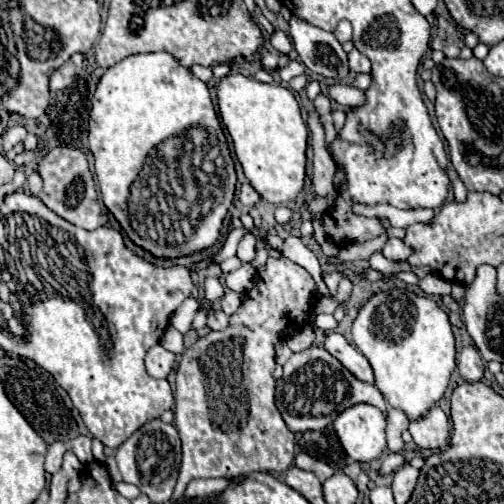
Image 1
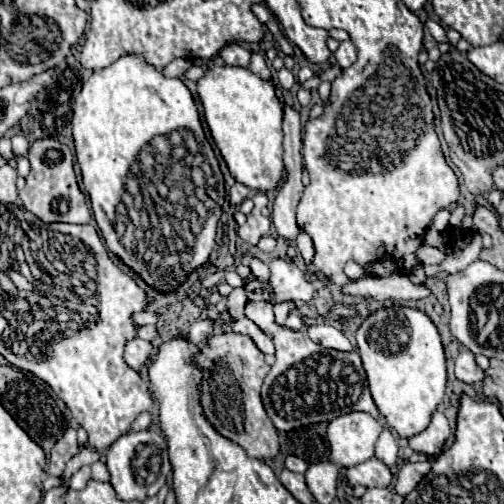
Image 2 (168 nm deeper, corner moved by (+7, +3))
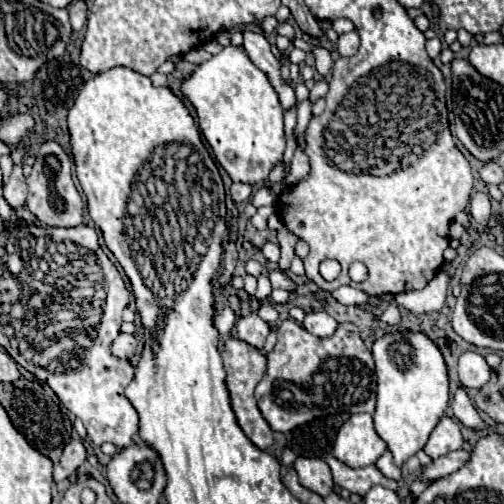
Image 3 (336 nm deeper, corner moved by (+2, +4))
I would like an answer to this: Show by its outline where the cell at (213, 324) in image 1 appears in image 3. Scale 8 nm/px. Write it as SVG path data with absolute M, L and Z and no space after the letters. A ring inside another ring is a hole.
M290 319L282 325L278 325L278 343L276 343L274 351L276 353L266 355L268 369L256 387L258 407L274 431L288 433L294 427L308 423L312 417L324 417L324 415L336 415L336 413L374 413L374 407L376 407L374 361L372 361L370 349L366 349L364 341L360 339L360 331L356 325L342 323L338 327L338 331L334 333L334 337L320 339ZM294 387L296 387L296 391L300 391L302 401L296 401Z

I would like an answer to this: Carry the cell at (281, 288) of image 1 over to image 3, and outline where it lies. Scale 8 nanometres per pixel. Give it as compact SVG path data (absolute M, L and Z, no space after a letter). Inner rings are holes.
M234 337L224 341L222 357L224 357L224 369L228 373L226 375L226 387L230 393L230 403L232 403L232 411L236 415L236 421L238 421L240 429L246 433L246 437L258 449L268 449L274 443L274 431L270 429L270 425L262 417L262 413L256 405L256 399L254 399L254 389L266 371L266 357L258 349L254 349L252 345L246 345L244 341L238 341Z

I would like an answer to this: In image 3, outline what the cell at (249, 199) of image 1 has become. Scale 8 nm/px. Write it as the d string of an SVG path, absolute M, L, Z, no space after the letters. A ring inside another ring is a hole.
M232 183L230 193L232 193L232 199L234 199L236 203L244 203L244 201L250 199L250 195L252 195L252 187L246 185L246 183Z

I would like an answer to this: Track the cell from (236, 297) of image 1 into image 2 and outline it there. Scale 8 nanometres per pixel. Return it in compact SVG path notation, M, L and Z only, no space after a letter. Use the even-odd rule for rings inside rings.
M235 288L229 296L227 296L227 306L229 306L229 314L233 310L243 310L247 304L247 296L245 296L245 290L243 288Z

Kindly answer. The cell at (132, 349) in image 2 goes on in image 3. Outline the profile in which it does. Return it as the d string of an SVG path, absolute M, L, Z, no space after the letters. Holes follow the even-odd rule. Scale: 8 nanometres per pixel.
M120 333L112 343L112 353L120 359L130 359L132 355L136 355L136 351L138 351L138 341L134 335Z

